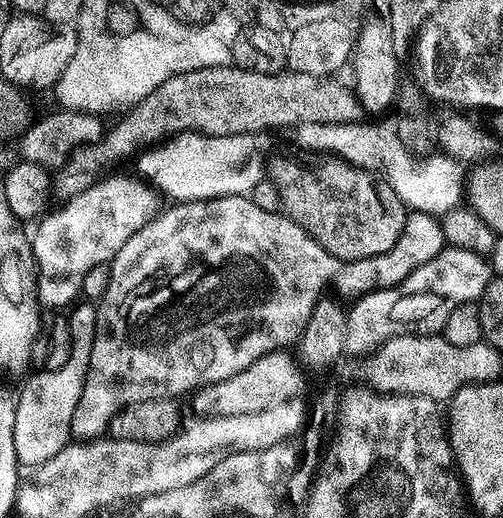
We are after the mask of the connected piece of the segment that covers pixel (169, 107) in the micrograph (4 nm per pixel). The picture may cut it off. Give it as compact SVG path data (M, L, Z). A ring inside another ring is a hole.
M229 65L227 67L207 67L206 69L198 69L197 71L191 71L190 73L178 73L174 77L170 77L166 81L162 81L162 85L158 85L158 89L154 89L154 93L150 93L141 103L135 104L114 127L109 126L106 134L101 138L99 143L90 143L87 147L80 147L79 150L72 154L71 159L59 168L58 175L60 175L60 183L58 179L58 187L62 190L68 191L67 193L75 193L77 191L85 191L87 187L90 187L97 178L96 173L103 167L104 163L108 163L111 159L122 159L126 155L130 154L135 149L136 145L140 142L146 145L153 141L163 140L165 137L171 137L177 132L192 131L200 132L204 135L230 135L230 134L252 134L268 133L271 127L291 127L295 128L297 125L310 122L310 123L353 123L357 122L362 115L362 108L360 103L356 99L356 94L353 90L343 87L342 84L336 83L337 80L324 76L322 78L310 77L308 73L294 73L290 70L285 70L278 75L267 75L266 73L250 73L249 71L243 71L238 66Z

